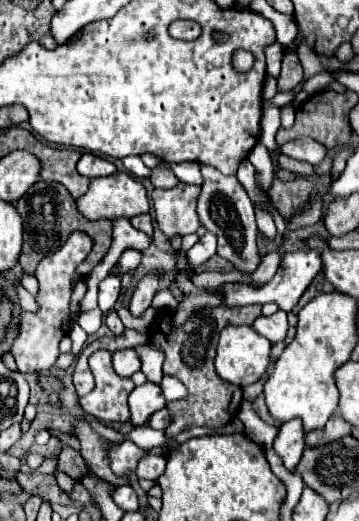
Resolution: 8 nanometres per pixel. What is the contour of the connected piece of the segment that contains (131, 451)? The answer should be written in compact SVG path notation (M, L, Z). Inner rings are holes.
M122 441L118 445L110 445L106 449L108 459L110 459L110 469L116 477L124 477L128 473L132 473L138 465L138 461L146 455L164 455L166 447L154 447L154 449L140 449L136 443L132 441Z

